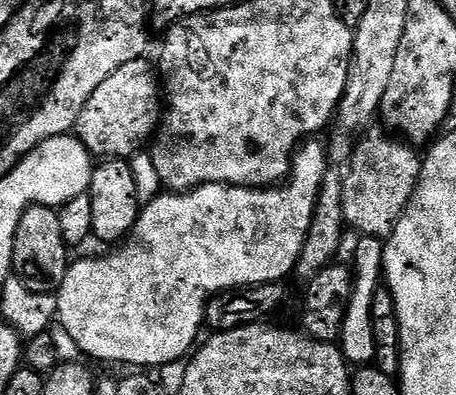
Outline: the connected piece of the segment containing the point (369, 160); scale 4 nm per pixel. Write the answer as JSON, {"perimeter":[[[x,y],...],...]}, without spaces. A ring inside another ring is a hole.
{"perimeter":[[[370,128],[357,139],[353,154],[344,170],[342,179],[342,211],[346,217],[345,225],[358,230],[359,235],[385,240],[396,228],[400,216],[406,211],[406,205],[414,194],[418,177],[422,171],[422,158],[413,145],[407,144],[401,137],[379,128]]]}

